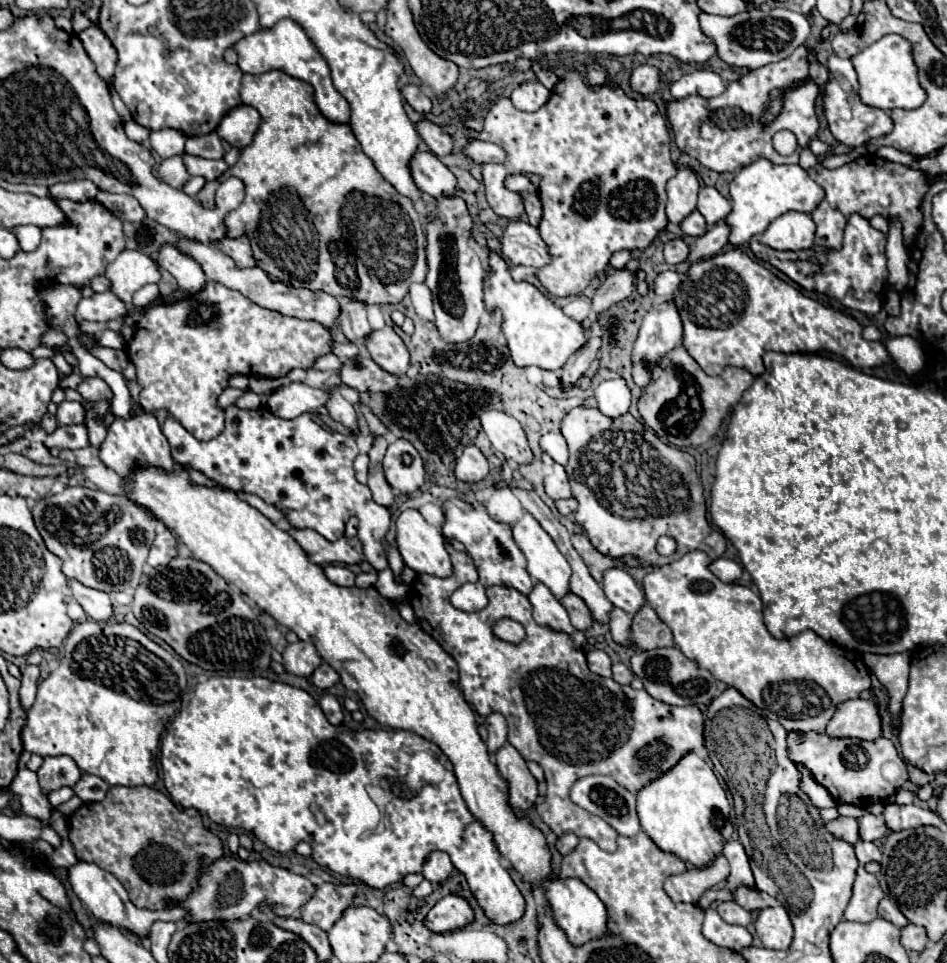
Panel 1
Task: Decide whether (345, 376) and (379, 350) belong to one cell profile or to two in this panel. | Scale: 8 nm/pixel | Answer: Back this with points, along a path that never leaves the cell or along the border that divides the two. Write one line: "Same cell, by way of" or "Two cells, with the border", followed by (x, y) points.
Two cells, with the border (364, 344), (372, 360), (382, 370), (386, 370), (386, 372), (399, 377)

